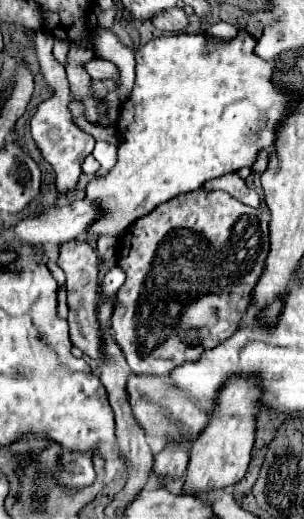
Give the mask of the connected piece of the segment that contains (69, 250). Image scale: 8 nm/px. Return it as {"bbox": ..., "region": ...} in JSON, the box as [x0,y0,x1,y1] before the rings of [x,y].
{"bbox":[57,239,101,359],"region":[[[71,239],[59,247],[57,265],[67,275],[67,305],[69,305],[69,337],[71,343],[91,359],[101,357],[101,329],[97,323],[97,285],[99,267],[97,253],[85,239]]]}

